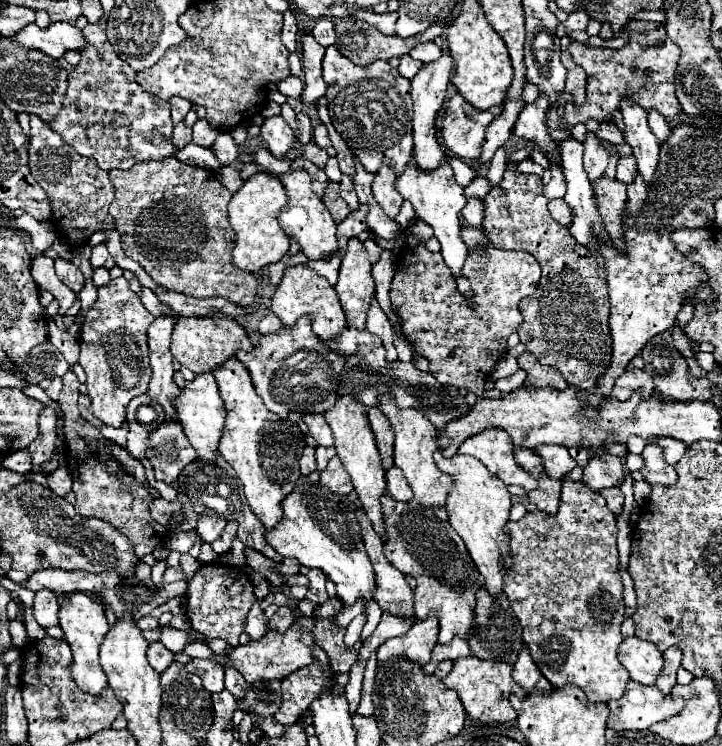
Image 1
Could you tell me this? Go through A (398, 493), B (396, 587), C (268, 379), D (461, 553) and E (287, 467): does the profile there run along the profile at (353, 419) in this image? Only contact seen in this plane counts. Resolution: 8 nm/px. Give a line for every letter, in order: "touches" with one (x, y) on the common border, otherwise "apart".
A: touches (385, 482)
B: touches (371, 524)
C: touches (332, 406)
D: touches (383, 517)
E: apart

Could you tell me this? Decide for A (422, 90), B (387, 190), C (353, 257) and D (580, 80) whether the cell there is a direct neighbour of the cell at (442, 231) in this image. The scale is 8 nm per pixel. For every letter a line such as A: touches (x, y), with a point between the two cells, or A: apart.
A: touches (426, 171)
B: touches (398, 191)
C: apart
D: apart

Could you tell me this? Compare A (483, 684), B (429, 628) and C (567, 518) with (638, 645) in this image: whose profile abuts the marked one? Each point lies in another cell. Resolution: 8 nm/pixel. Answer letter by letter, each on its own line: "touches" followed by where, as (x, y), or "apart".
A: apart
B: apart
C: touches (620, 661)

